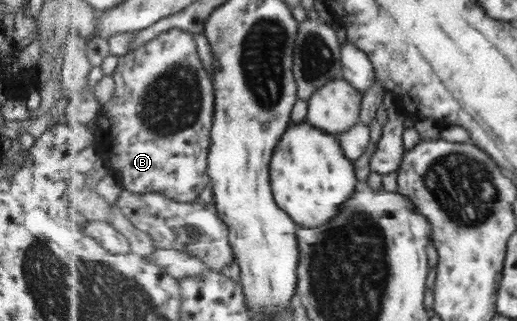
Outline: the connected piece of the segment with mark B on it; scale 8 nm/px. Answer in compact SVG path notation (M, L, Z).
M182 29L159 34L141 51L121 54L112 76L116 81L115 93L102 106L90 131L96 137L99 157L118 176L127 191L162 193L173 201L185 203L199 201L201 191L212 185L208 167L216 114L216 88L198 52L195 35Z

